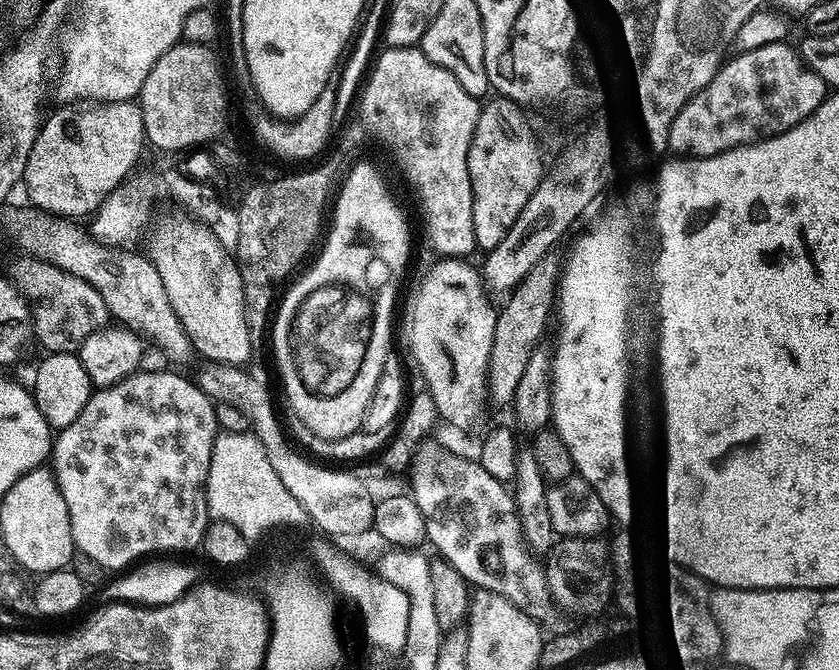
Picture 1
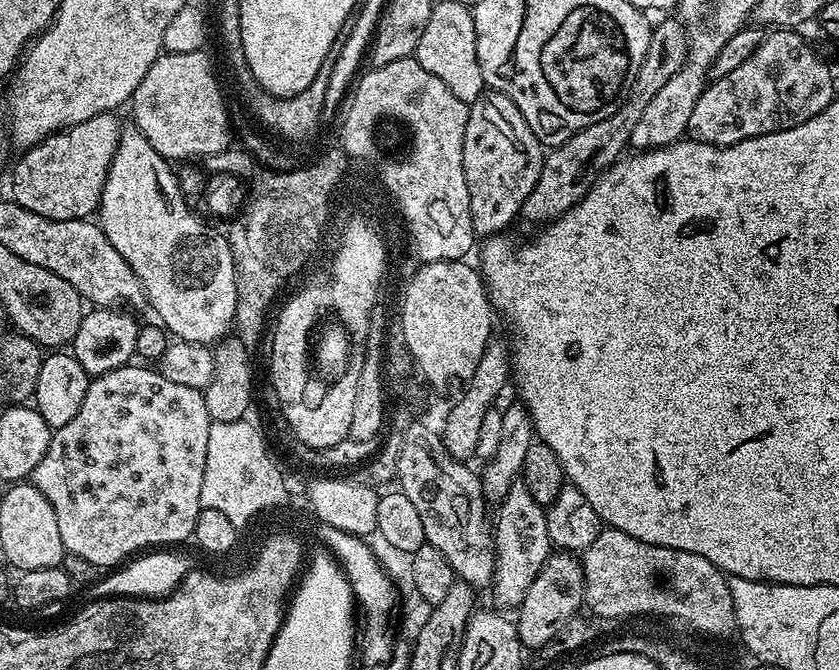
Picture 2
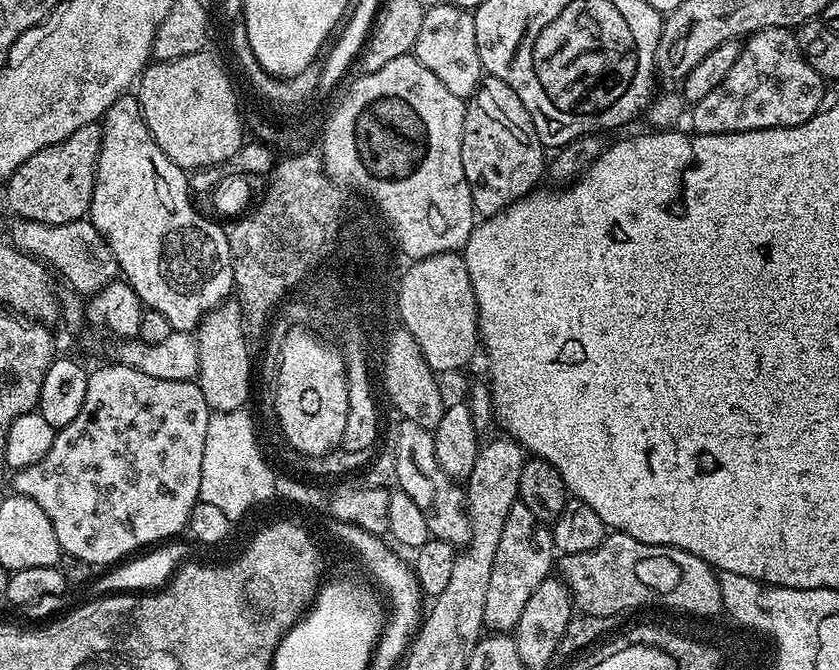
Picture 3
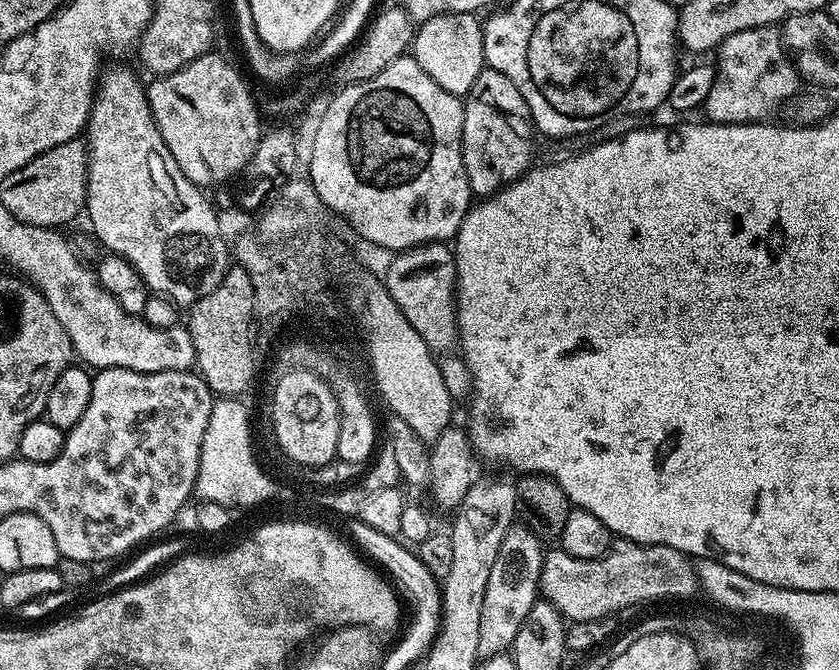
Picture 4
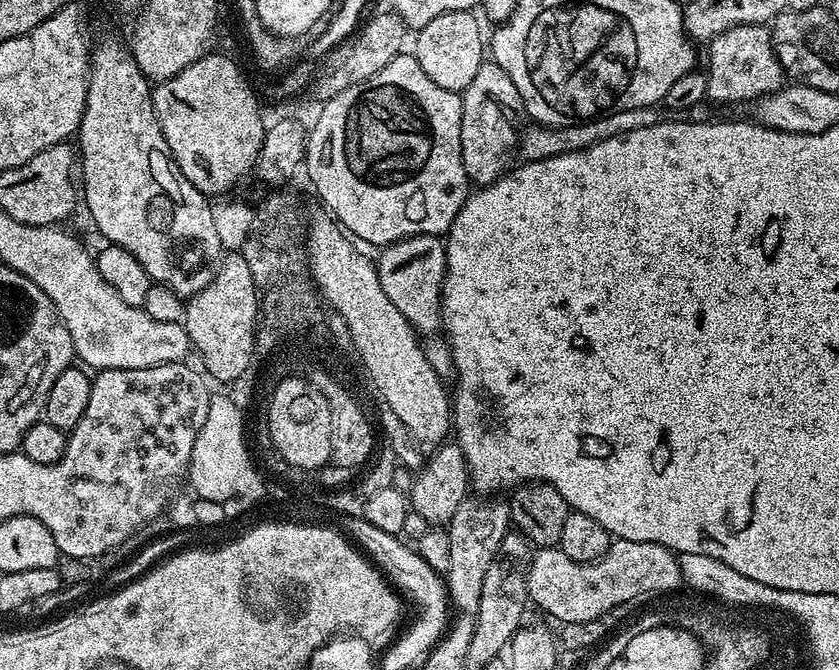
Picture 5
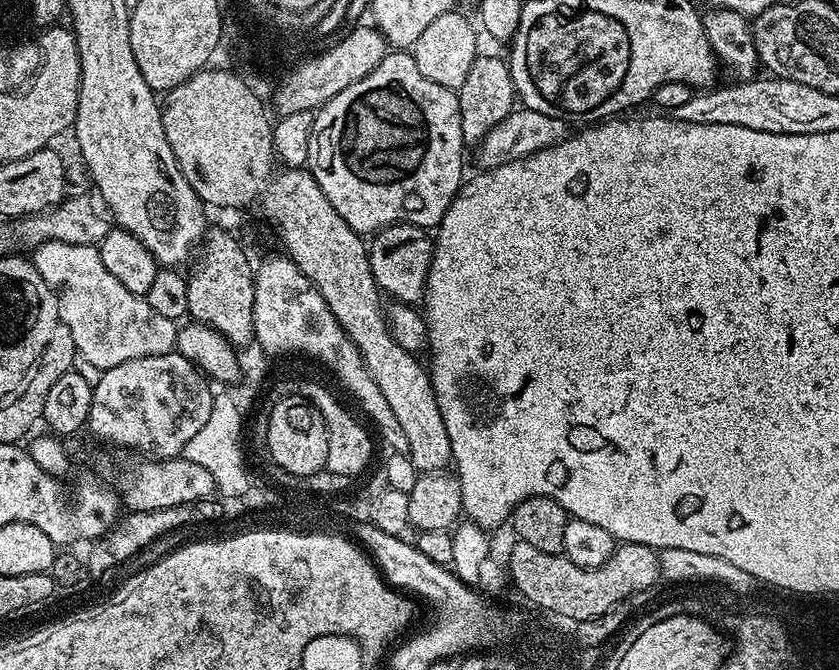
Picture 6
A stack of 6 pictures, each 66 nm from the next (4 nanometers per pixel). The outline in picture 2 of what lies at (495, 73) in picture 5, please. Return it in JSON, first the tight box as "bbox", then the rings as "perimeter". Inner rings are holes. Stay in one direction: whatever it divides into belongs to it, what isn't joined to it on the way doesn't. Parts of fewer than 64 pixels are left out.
{"bbox":[462,91,546,238],"perimeter":[[[485,91],[470,105],[466,134],[462,142],[462,170],[466,174],[466,186],[470,194],[470,218],[472,231],[477,237],[487,238],[505,231],[504,228],[515,216],[521,215],[526,198],[534,190],[538,182],[538,174],[544,165],[546,152],[539,138],[530,130],[526,118],[522,118],[522,110],[506,98],[506,94]]]}

